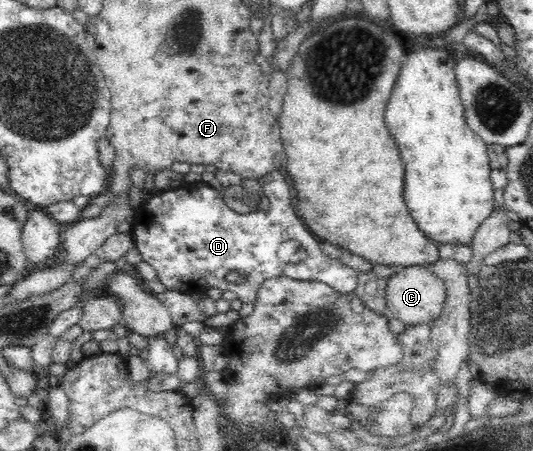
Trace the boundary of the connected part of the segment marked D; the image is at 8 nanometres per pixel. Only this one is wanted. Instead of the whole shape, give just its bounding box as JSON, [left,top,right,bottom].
[131,171,359,303]

